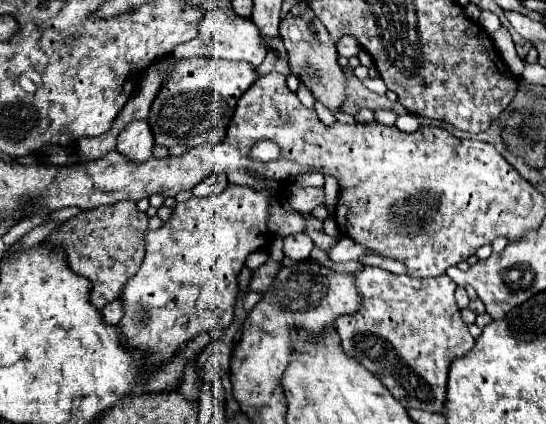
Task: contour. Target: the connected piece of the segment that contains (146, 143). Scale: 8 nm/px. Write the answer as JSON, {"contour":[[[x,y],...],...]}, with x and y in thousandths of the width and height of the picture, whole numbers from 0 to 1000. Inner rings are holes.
{"contour":[[[269,283],[236,288],[214,325],[214,354],[244,382],[266,382],[269,373],[277,373],[280,340],[284,330],[280,330]]]}

